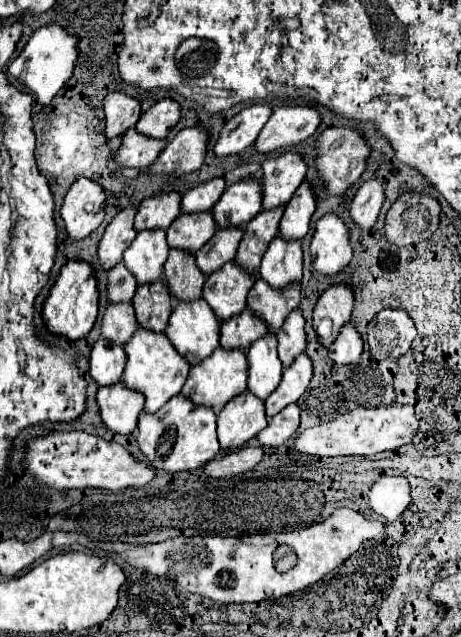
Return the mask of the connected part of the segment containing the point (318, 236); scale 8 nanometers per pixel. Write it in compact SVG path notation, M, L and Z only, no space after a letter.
M328 213L316 221L310 245L312 265L322 275L334 275L352 259L348 227L336 213Z

